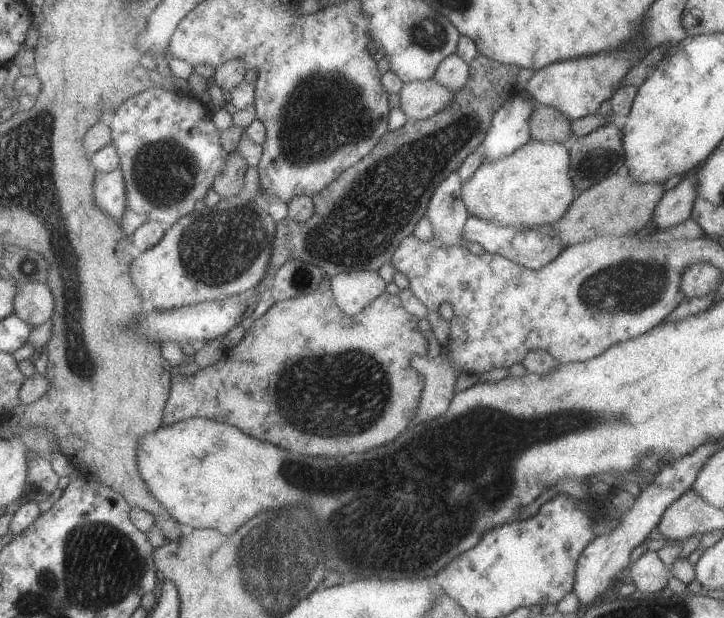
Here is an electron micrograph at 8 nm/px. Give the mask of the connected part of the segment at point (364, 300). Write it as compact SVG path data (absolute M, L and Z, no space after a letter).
M379 271L341 273L330 278L332 288L341 310L357 315L387 290L387 283Z

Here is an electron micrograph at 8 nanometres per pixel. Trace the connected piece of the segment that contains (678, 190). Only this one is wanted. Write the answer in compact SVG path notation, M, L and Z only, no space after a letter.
M695 171L688 173L675 186L662 194L653 210L655 230L670 228L689 218L695 200L695 173Z

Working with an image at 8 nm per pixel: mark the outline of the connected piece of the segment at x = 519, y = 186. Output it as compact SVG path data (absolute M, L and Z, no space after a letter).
M531 139L511 156L497 162L484 162L477 172L463 183L463 202L471 216L494 222L497 226L522 226L533 229L554 225L568 213L569 205L577 195L571 179L571 159L568 144L543 142Z

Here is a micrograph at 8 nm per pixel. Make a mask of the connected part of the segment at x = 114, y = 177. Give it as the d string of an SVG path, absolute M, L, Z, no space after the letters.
M124 170L97 171L96 196L97 206L101 210L105 210L105 214L109 214L115 222L121 222L122 225L128 210L128 194Z

